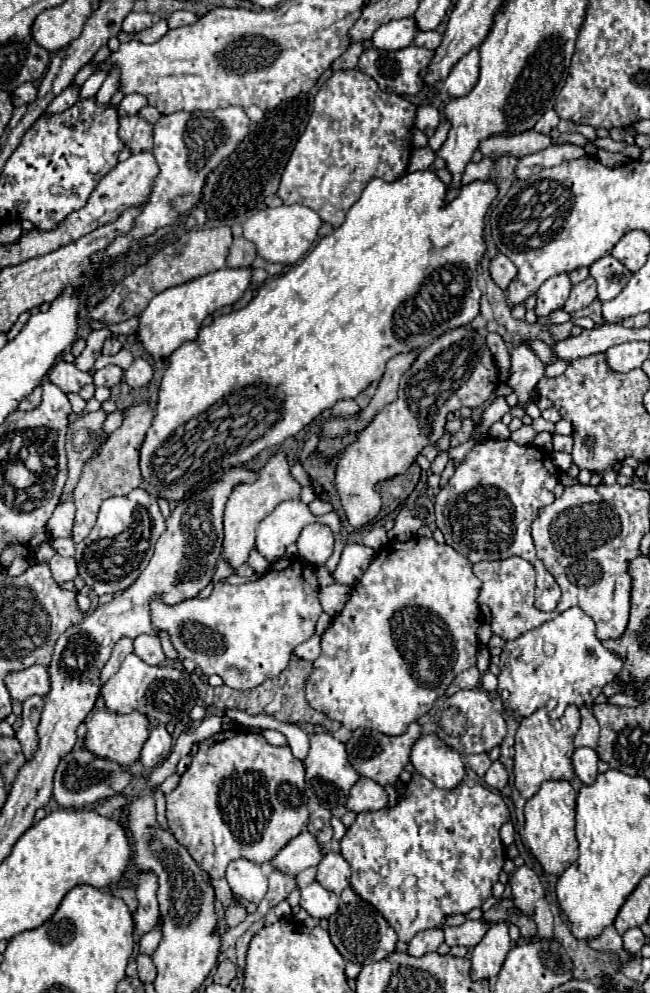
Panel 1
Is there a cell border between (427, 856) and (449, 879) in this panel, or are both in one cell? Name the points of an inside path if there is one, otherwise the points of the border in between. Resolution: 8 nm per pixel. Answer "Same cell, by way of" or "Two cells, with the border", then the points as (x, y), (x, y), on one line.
Same cell, by way of (443, 874)

